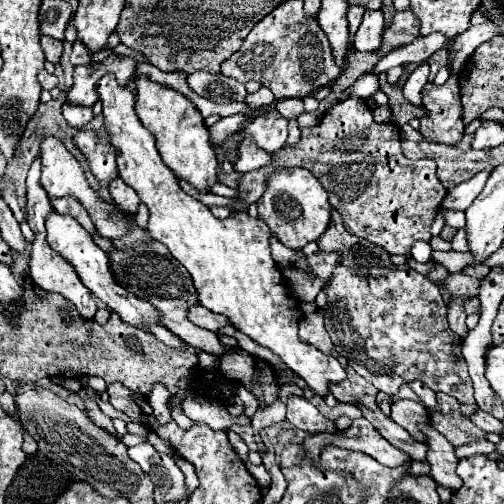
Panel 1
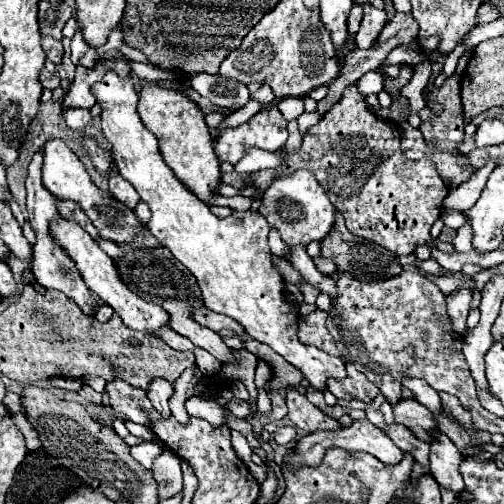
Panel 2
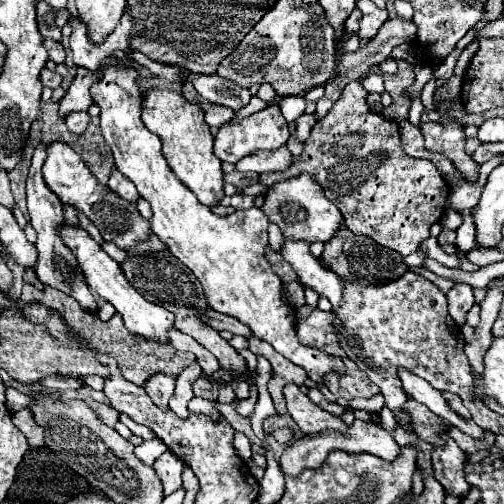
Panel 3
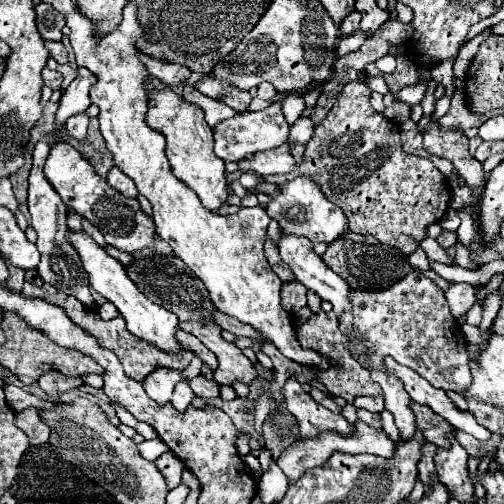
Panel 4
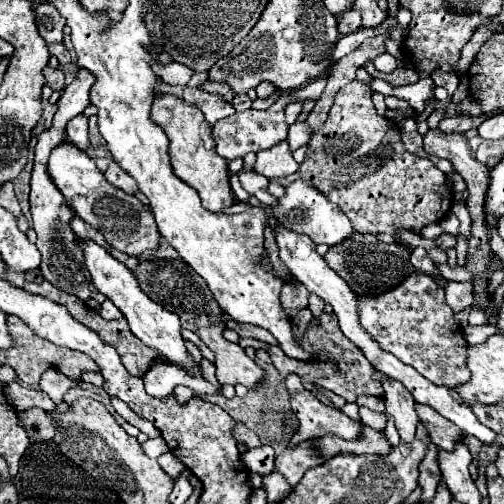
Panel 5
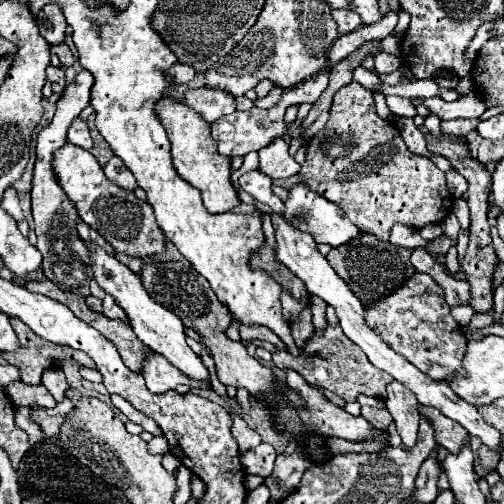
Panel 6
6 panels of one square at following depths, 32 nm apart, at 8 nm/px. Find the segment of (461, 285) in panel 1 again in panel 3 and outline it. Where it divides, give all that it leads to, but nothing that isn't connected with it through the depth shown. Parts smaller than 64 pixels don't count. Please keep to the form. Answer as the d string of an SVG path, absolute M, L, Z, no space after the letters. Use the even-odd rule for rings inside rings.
M409 267L409 270L412 270L418 274L422 274L422 276L424 276L425 278L433 282L436 286L438 286L438 288L440 288L440 290L444 294L446 294L450 289L452 289L457 284L457 282L453 280L440 277L424 268Z

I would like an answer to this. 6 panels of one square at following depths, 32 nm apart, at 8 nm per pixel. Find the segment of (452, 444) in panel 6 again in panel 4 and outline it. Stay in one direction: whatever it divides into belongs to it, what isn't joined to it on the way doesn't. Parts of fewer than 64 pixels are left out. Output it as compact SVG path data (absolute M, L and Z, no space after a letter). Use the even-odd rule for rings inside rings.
M412 402L412 412L416 416L416 426L420 432L424 432L424 438L436 446L448 448L448 438L454 432L454 426L448 424L444 418L436 416L428 406Z

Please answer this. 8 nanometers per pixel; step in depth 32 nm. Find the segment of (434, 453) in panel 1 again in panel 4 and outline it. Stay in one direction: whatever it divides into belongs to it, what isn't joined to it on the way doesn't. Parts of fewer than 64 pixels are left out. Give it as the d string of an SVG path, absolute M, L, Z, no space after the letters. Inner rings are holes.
M454 438L450 448L436 450L434 464L438 472L438 482L442 482L454 498L458 498L460 502L472 498L474 486L468 478L468 452Z

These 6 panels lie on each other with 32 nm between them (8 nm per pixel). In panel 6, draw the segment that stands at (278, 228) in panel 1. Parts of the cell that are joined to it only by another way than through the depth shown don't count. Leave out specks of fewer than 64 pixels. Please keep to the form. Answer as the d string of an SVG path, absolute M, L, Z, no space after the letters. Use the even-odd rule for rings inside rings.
M294 184L288 190L288 198L284 200L284 216L288 216L288 222L292 222L294 228L308 232L316 240L316 244L340 246L360 234L358 228L346 218L346 214L336 204L332 204L324 196L312 192L306 184Z

